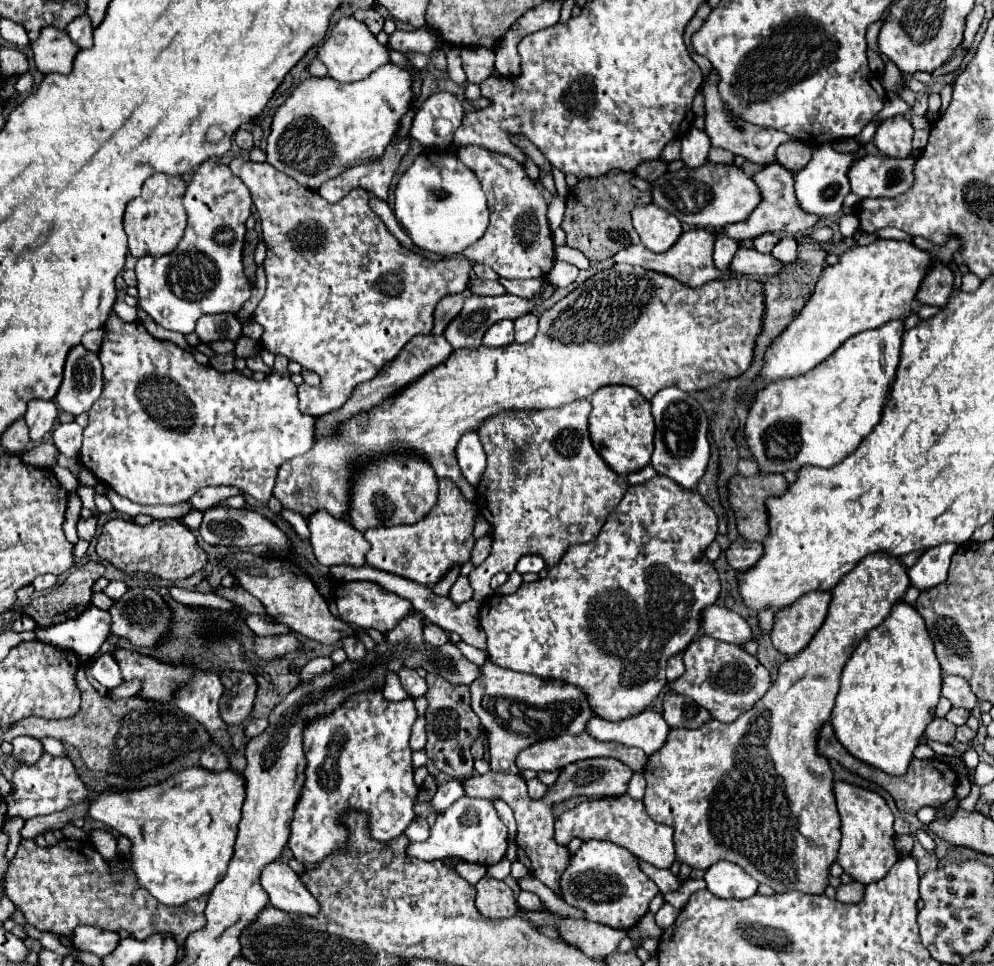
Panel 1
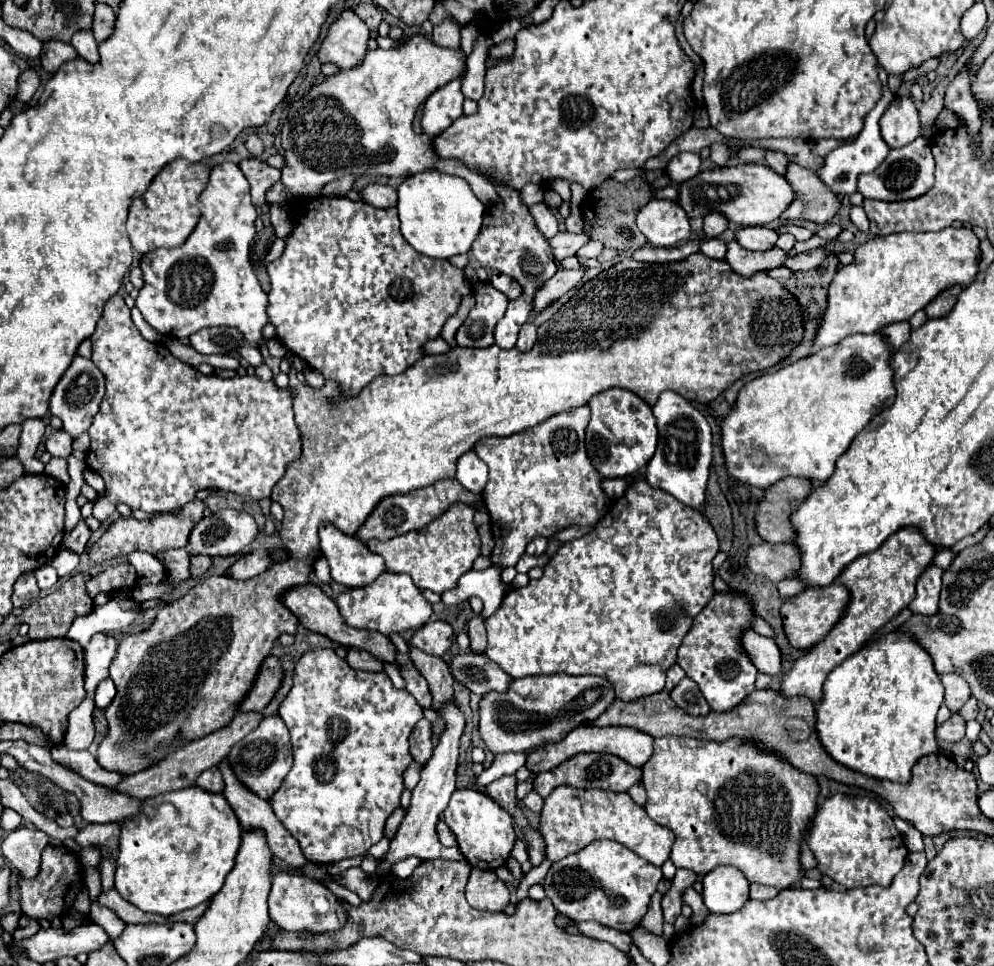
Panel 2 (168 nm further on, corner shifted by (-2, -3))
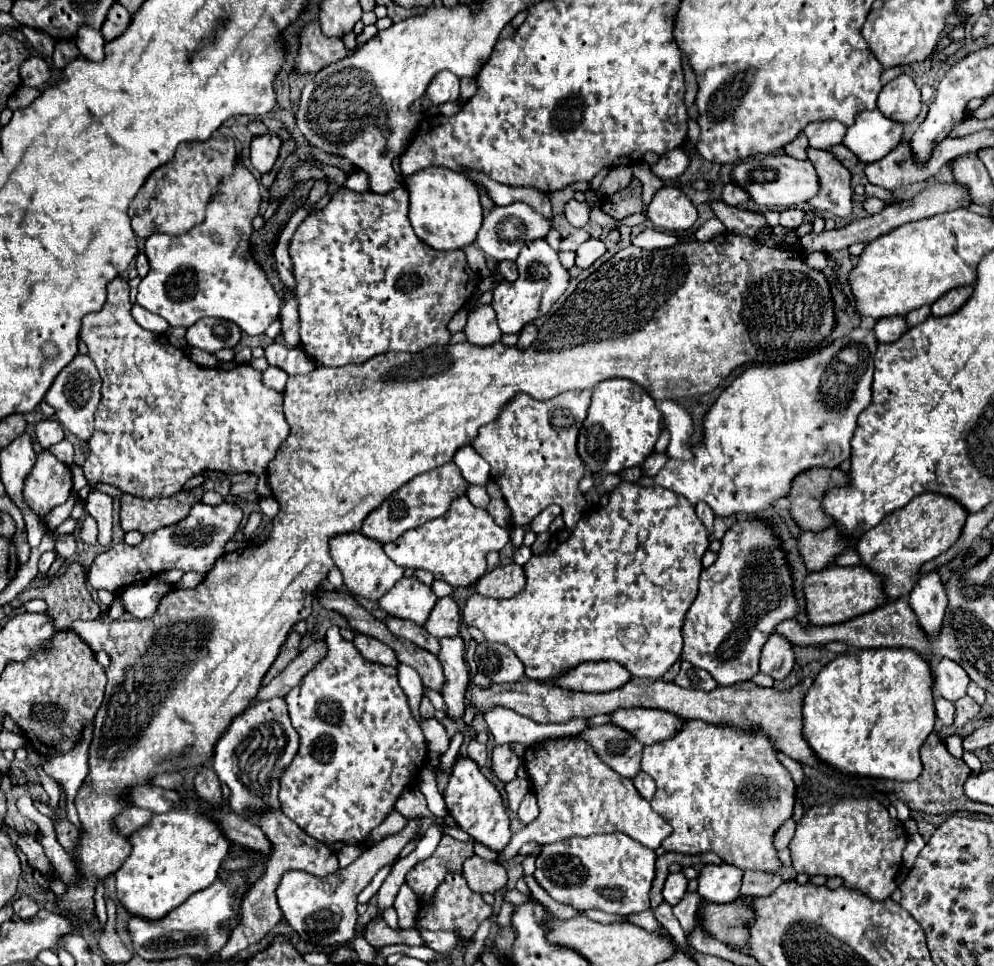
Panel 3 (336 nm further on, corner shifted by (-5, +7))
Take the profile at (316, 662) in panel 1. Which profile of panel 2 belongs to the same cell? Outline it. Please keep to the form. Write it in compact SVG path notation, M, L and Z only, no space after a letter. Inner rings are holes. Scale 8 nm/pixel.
M324 648L324 650L310 650L306 652L296 668L294 668L294 686L288 692L288 696L284 698L284 702L280 704L280 718L284 720L286 728L290 730L290 738L292 738L292 748L294 748L294 766L290 770L290 774L284 778L282 786L278 788L278 792L270 798L272 810L274 814L278 814L278 820L286 826L286 830L298 840L300 850L304 852L304 856L308 858L308 862L314 864L330 864L330 862L340 862L344 858L354 858L360 854L366 854L370 850L370 846L374 846L376 842L380 842L384 838L384 826L388 816L400 806L400 794L404 790L404 782L402 782L402 772L406 770L406 766L412 762L412 756L408 752L408 736L414 728L414 724L422 718L422 708L416 702L416 698L406 692L406 690L396 690L390 682L390 678L386 676L386 672L360 672L354 670L346 664L344 658L338 658L334 654L334 650Z

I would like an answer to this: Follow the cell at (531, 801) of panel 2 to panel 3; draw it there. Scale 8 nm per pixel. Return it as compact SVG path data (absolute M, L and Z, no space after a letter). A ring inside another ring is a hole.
M529 792L529 794L523 798L521 806L519 806L517 818L519 818L523 824L529 824L529 822L531 822L531 820L537 816L537 812L539 812L539 806L537 806L537 798L533 796L533 792Z

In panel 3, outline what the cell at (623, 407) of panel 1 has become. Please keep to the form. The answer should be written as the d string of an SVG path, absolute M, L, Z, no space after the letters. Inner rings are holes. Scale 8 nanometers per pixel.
M611 378L593 388L593 400L577 438L577 452L589 472L599 476L617 474L625 468L641 466L653 454L659 434L661 412L655 408L655 400L635 382Z

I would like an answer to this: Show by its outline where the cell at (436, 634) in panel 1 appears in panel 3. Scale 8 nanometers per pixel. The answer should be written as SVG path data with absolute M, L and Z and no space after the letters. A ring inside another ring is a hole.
M445 596L435 604L435 608L433 608L433 612L425 624L425 630L429 634L433 634L435 638L457 636L459 634L459 630L457 630L459 620L461 620L461 616L459 616L457 602L451 596Z

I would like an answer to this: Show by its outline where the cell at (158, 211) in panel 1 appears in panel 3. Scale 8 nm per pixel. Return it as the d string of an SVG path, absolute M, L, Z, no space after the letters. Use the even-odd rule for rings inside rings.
M217 136L207 142L179 144L175 156L147 176L145 184L129 204L129 218L135 234L139 238L147 238L155 232L181 236L201 224L205 220L205 208L217 192L221 178L229 176L237 162L239 156L233 138Z

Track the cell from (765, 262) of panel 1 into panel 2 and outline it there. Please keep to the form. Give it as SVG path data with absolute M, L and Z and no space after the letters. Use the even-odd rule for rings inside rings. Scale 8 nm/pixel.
M816 248L816 250L808 250L804 254L796 254L796 256L790 256L784 260L782 266L790 268L792 272L800 272L800 270L812 270L816 266L820 266L826 258L826 252L822 248Z

